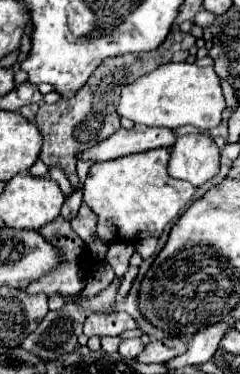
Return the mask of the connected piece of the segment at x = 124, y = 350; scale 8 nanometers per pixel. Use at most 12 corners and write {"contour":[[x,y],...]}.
{"contour":[[140,338],[122,340],[118,354],[122,358],[136,358],[144,350]]}

